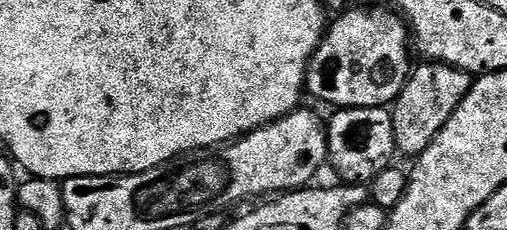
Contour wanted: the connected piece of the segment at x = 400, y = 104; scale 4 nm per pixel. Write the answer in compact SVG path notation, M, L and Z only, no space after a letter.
M420 63L413 68L411 77L408 78L406 87L396 96L391 106L392 122L396 147L401 154L405 153L409 159L415 159L424 152L426 147L446 127L446 123L458 111L462 99L472 89L473 74L455 69L449 65L439 63Z

